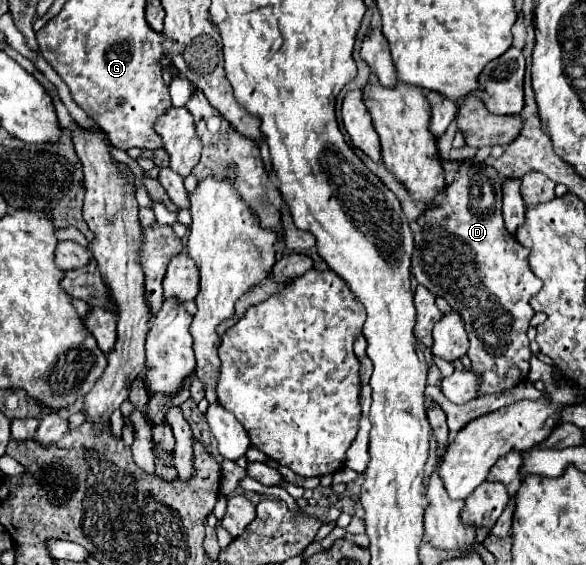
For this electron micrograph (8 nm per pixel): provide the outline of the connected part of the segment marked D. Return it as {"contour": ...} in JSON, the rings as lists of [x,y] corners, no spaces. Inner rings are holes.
{"contour":[[[475,157],[461,159],[453,181],[445,189],[445,195],[433,199],[417,223],[421,229],[415,233],[411,273],[419,285],[425,285],[429,291],[443,297],[461,315],[471,341],[467,355],[473,363],[473,373],[481,377],[477,395],[501,393],[519,385],[527,379],[531,359],[527,329],[535,313],[531,311],[529,301],[541,289],[541,281],[533,275],[533,271],[529,271],[529,263],[525,263],[525,247],[521,247],[521,243],[517,243],[503,225],[501,177],[495,167],[487,161],[477,161]]]}

